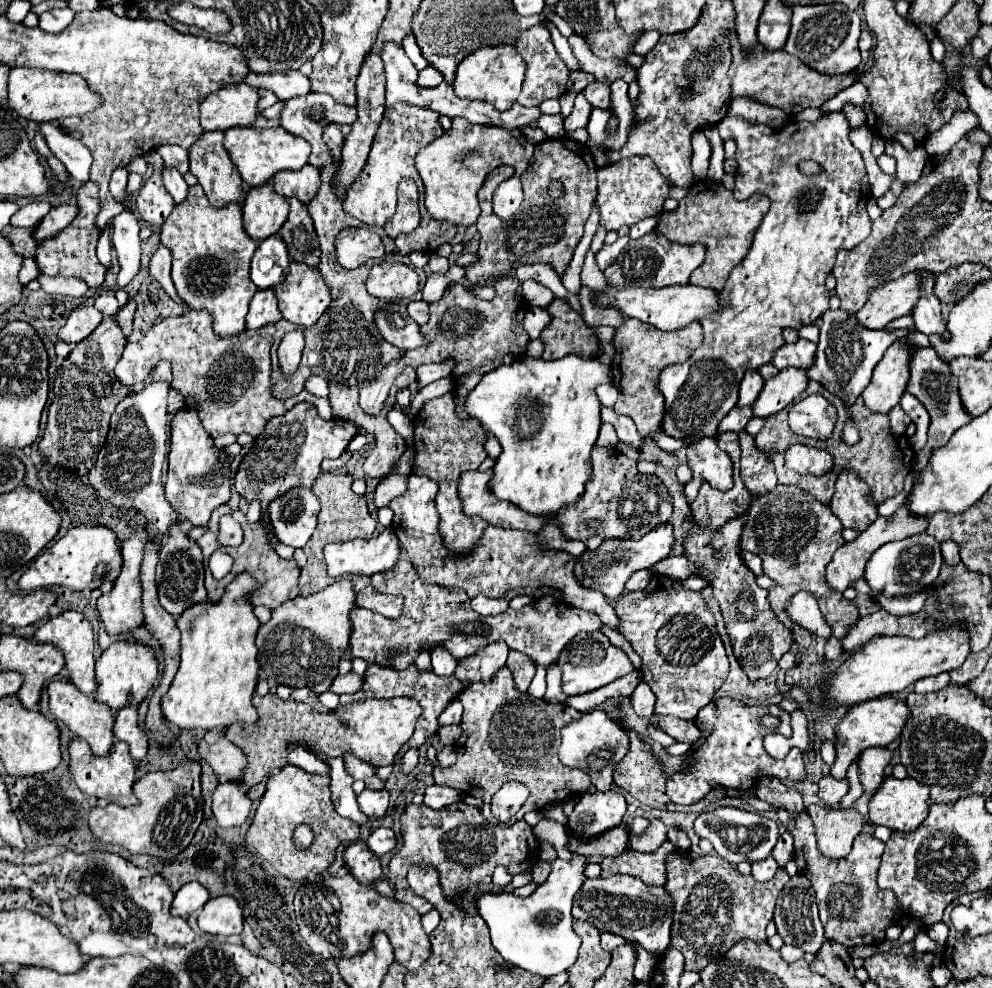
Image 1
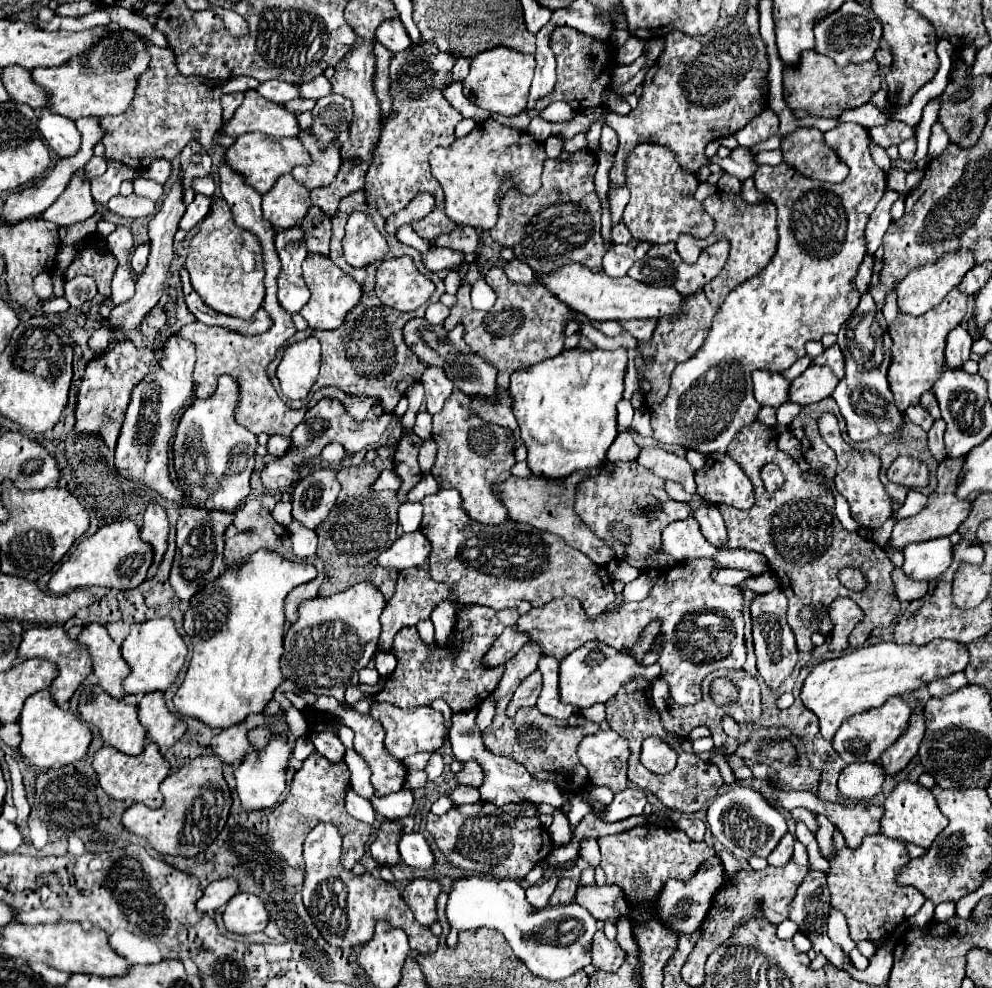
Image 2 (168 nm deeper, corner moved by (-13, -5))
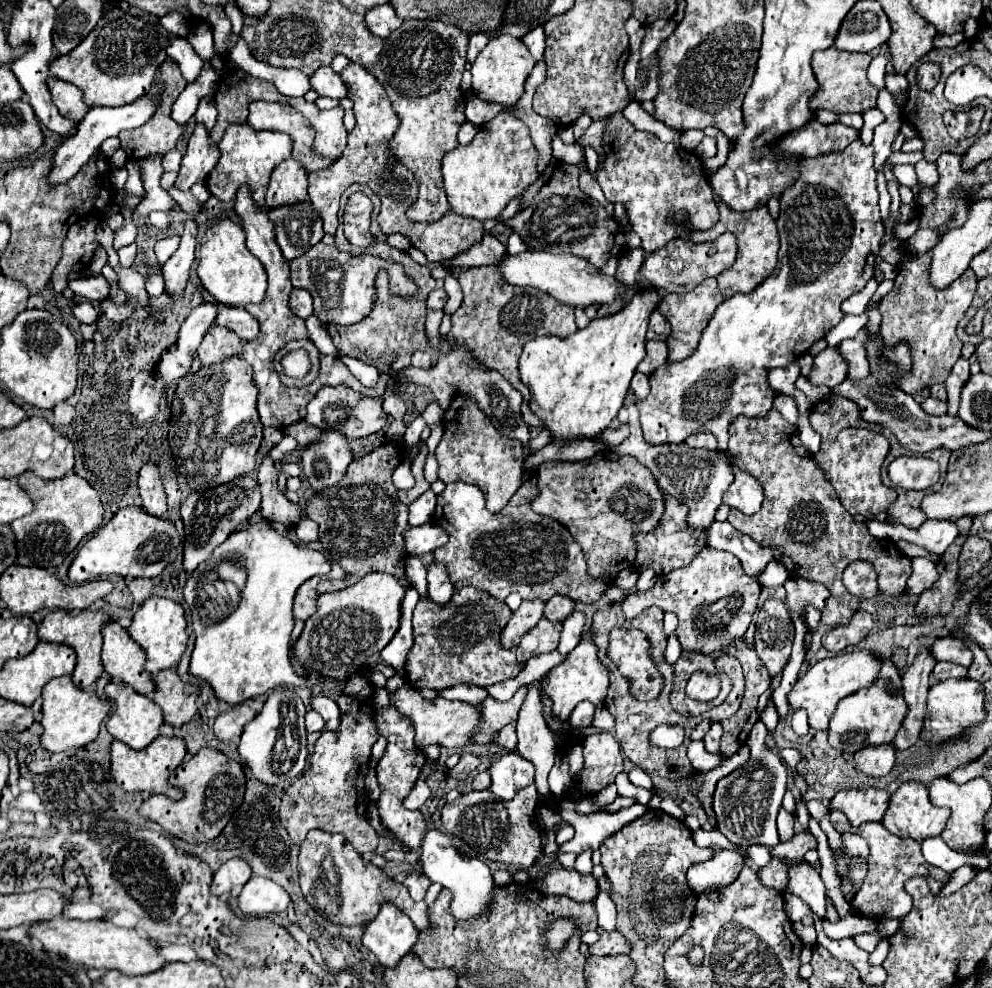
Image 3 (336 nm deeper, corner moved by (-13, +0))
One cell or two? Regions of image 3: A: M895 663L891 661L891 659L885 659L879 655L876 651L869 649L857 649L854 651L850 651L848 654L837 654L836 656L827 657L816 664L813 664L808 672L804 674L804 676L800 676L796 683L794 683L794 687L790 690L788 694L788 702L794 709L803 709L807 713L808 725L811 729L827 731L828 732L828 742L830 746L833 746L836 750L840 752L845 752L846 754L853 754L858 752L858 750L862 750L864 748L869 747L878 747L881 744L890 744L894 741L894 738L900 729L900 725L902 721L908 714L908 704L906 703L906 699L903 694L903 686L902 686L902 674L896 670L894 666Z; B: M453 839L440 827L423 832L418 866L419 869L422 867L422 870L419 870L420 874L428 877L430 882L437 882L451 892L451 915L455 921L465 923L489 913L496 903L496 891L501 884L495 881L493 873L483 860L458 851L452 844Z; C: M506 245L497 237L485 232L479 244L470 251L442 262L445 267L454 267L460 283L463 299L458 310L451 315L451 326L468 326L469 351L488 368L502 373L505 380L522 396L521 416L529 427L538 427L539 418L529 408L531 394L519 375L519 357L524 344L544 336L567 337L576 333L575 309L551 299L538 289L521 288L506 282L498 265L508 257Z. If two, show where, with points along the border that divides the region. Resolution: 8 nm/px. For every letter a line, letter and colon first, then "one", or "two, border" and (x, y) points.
A: two, border (884, 658), (880, 674), (868, 687), (846, 695), (837, 704), (827, 730)
B: one
C: two, border (496, 267), (474, 265), (461, 267), (457, 270)

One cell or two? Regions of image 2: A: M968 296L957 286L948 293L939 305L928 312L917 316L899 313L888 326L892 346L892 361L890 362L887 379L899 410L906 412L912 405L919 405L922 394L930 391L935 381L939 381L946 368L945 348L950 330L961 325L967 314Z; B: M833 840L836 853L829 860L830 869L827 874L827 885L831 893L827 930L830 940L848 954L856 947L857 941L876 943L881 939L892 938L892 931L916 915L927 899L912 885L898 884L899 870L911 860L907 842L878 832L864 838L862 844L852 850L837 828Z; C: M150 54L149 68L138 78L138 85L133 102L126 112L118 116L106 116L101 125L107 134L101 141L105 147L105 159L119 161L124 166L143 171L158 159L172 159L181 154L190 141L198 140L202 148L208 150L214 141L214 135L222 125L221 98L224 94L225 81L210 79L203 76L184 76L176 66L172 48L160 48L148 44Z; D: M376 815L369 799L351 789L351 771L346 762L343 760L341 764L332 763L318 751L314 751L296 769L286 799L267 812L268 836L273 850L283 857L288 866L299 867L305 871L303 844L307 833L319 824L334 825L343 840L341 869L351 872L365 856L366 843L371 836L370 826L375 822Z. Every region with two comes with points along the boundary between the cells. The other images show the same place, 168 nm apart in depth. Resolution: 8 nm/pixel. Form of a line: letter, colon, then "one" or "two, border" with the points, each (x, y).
A: one
B: two, border (831, 906), (833, 905), (843, 914), (849, 936), (855, 942)
C: one
D: two, border (350, 787), (346, 791), (344, 798), (345, 810), (351, 816), (370, 825)

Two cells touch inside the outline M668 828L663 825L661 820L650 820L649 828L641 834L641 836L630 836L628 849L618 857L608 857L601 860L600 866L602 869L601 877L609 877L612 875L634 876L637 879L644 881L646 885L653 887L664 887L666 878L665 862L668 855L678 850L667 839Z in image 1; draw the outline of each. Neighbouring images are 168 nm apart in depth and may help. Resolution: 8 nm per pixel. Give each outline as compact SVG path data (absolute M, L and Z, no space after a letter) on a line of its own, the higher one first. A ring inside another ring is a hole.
M650 820L649 828L641 836L630 836L628 850L650 853L657 851L667 839L668 828L661 820Z
M668 839L657 851L650 853L627 849L621 856L601 860L601 877L612 875L634 876L644 881L646 885L664 887L667 881L665 862L668 855L676 850L678 850L676 846Z

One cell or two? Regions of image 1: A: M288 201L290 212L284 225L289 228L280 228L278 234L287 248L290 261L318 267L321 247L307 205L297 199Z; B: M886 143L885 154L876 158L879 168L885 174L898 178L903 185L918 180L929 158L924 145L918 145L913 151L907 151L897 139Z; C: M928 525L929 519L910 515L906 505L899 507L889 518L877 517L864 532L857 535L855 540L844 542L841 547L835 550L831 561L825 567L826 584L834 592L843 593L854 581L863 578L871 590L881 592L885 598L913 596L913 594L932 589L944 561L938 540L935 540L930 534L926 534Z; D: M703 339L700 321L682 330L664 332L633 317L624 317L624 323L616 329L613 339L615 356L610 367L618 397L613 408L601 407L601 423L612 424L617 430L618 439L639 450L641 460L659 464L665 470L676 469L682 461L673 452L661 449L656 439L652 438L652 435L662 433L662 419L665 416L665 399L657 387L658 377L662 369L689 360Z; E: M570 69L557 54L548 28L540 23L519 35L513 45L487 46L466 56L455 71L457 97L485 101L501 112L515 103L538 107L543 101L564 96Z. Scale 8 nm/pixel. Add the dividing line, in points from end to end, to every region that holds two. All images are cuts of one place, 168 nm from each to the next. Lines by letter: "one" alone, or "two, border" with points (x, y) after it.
A: one
B: two, border (885, 153), (888, 153), (895, 161), (895, 175)
C: two, border (925, 533), (914, 533), (900, 540), (889, 541), (879, 546), (864, 563), (862, 577)
D: two, border (612, 409), (618, 413), (625, 414), (634, 423), (641, 438), (639, 449)
E: two, border (513, 45), (525, 63), (520, 92), (516, 97), (517, 102)

